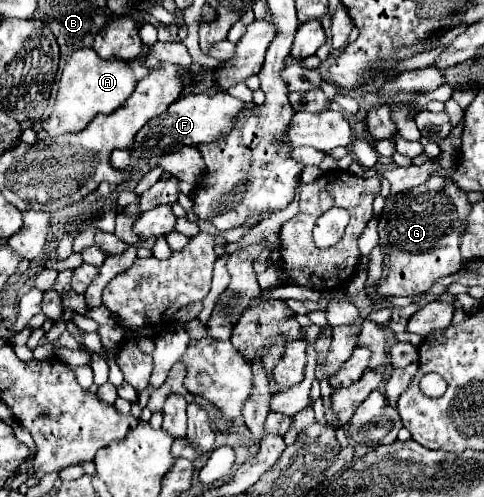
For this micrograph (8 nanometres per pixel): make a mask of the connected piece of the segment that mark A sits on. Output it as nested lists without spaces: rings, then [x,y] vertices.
[[[80,48],[70,56],[62,70],[54,112],[42,126],[50,136],[80,132],[96,114],[112,114],[116,108],[120,108],[134,92],[134,86],[136,78],[132,78],[128,62],[122,58],[104,60],[92,48]]]

